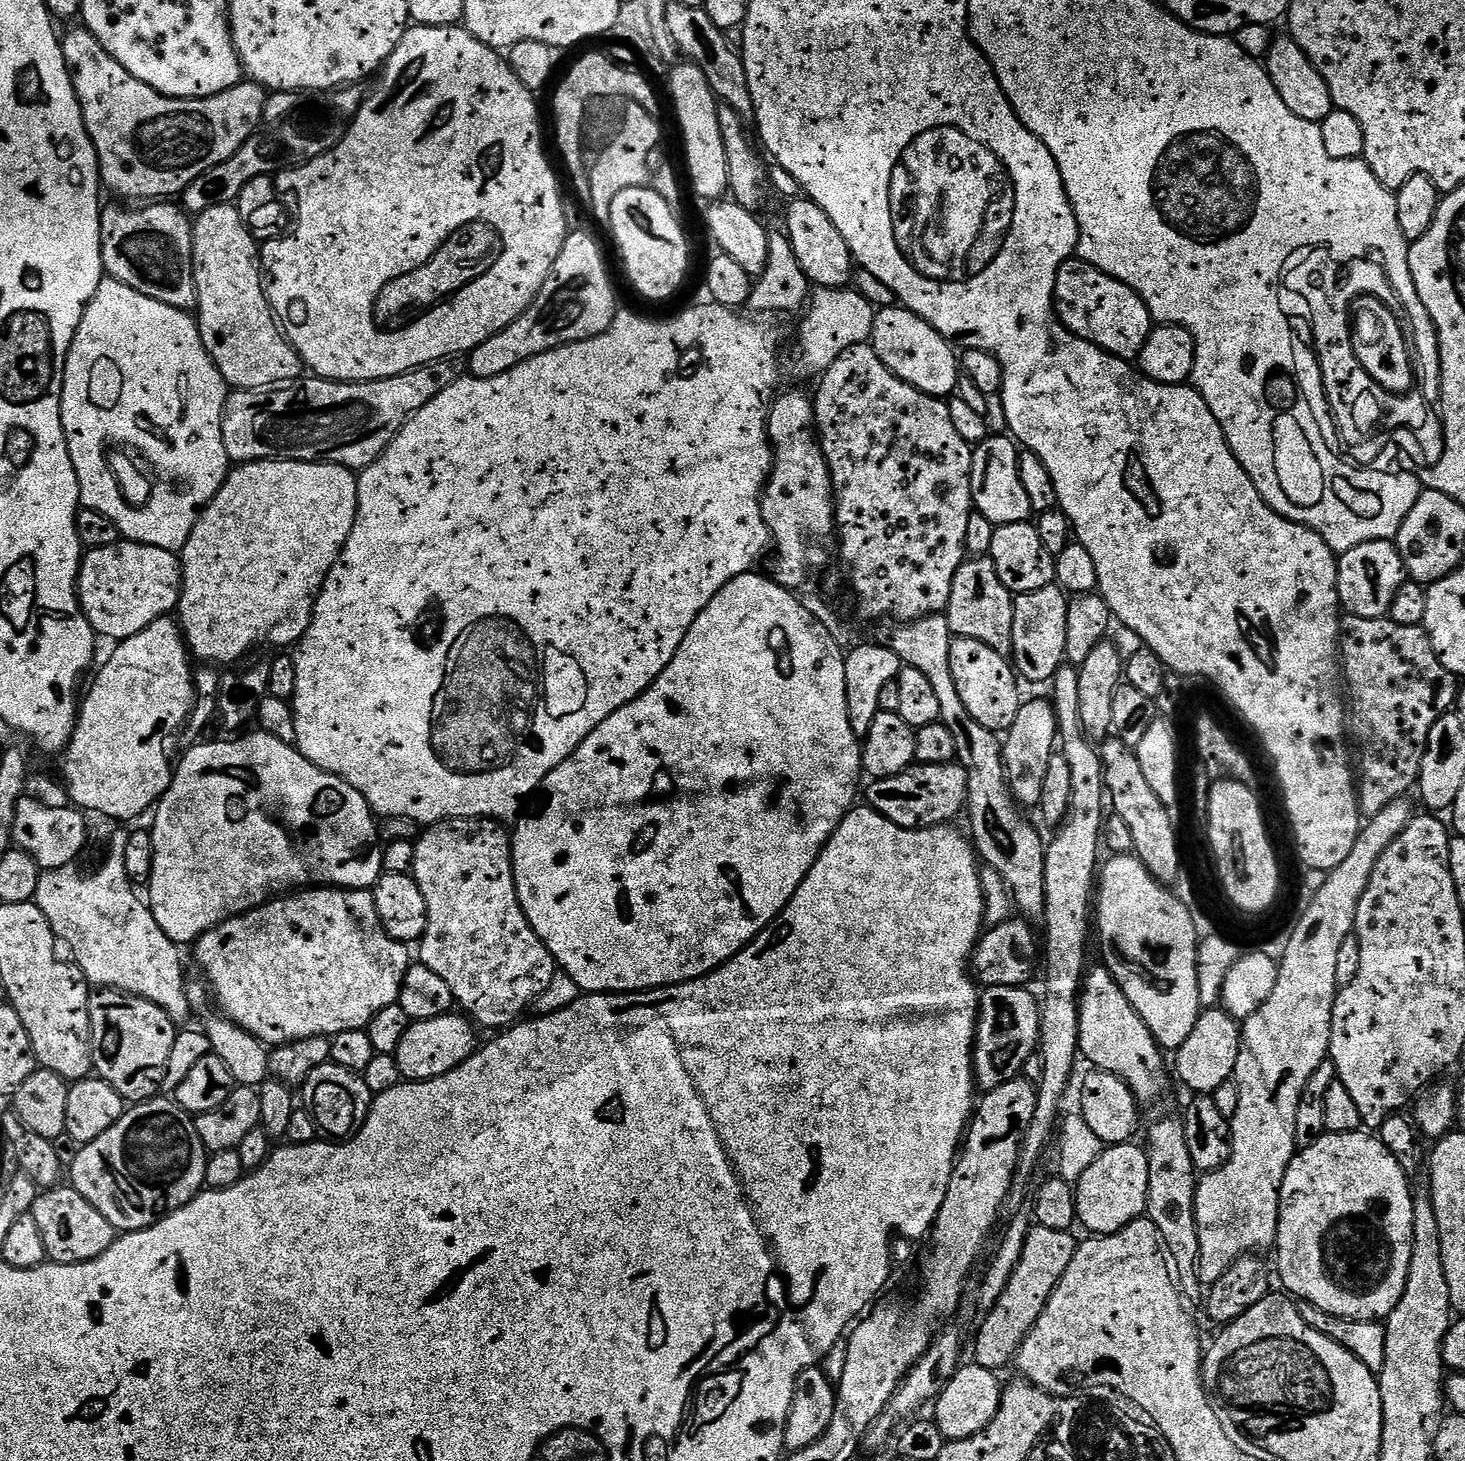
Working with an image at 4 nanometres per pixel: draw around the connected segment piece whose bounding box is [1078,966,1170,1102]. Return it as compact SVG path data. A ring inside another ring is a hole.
M1097 966L1096 969L1089 971L1084 977L1082 991L1080 994L1080 1051L1079 1055L1084 1056L1092 1063L1093 1069L1109 1072L1117 1076L1122 1082L1126 1082L1137 1101L1144 1100L1160 1100L1164 1096L1164 1091L1168 1088L1168 1072L1170 1076L1170 1068L1164 1065L1165 1053L1159 1044L1156 1043L1154 1034L1146 1026L1146 1022L1142 1022L1142 1018L1134 1010L1134 1006L1130 1006L1130 1002L1126 998L1126 994L1122 994L1122 990L1118 986L1118 982L1114 982L1114 978L1108 969L1103 966Z

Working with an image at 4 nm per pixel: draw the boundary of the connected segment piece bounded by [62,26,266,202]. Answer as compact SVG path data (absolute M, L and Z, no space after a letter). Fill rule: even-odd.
M77 26L73 32L63 33L62 43L86 130L94 142L100 163L103 187L121 196L116 197L121 201L156 202L161 198L179 197L198 178L198 174L234 156L259 129L256 127L260 120L265 119L266 92L255 82L238 83L230 90L205 100L175 100L146 86L146 82L138 82L138 78L127 72L87 28Z

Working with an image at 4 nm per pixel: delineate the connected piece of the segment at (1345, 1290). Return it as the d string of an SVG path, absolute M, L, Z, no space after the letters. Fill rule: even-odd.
M1364 1130L1347 1132L1346 1134L1325 1132L1322 1138L1318 1138L1318 1142L1314 1142L1314 1146L1299 1149L1293 1156L1280 1187L1280 1217L1278 1218L1278 1230L1274 1245L1274 1253L1276 1252L1274 1268L1278 1273L1279 1283L1280 1280L1284 1283L1285 1290L1283 1289L1283 1291L1296 1300L1310 1302L1315 1308L1331 1316L1347 1320L1387 1321L1388 1315L1392 1313L1394 1306L1398 1306L1398 1302L1406 1290L1406 1278L1410 1270L1412 1227L1414 1226L1414 1206L1412 1205L1414 1192L1411 1187L1408 1189L1408 1184L1410 1184L1410 1177L1402 1170L1402 1166L1398 1166L1394 1154L1390 1154L1388 1147L1379 1138Z

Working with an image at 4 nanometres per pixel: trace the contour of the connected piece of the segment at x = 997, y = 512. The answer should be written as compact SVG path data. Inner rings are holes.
M992 434L987 440L975 445L972 454L972 506L993 526L1001 524L1022 524L1033 515L1030 497L1022 487L1020 477L1021 449L1017 441L1008 434Z

